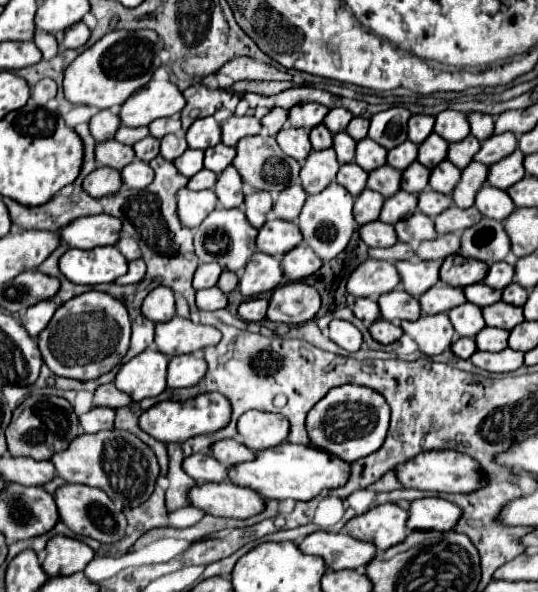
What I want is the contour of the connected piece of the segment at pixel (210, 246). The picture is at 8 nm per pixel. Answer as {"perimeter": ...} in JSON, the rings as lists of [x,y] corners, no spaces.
{"perimeter":[[[217,208],[213,210],[203,222],[201,226],[197,226],[195,230],[195,254],[201,262],[217,262],[223,270],[231,270],[231,272],[241,272],[247,264],[247,260],[251,258],[251,254],[255,252],[255,236],[257,230],[247,222],[243,210],[239,208]]]}

